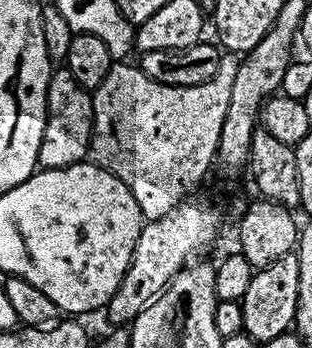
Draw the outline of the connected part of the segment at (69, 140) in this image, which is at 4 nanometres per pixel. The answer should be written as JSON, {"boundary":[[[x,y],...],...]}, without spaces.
{"boundary":[[[64,66],[50,71],[47,82],[47,110],[43,142],[39,142],[37,162],[41,168],[66,168],[82,163],[90,155],[93,142],[93,93],[75,82],[75,74]]]}

